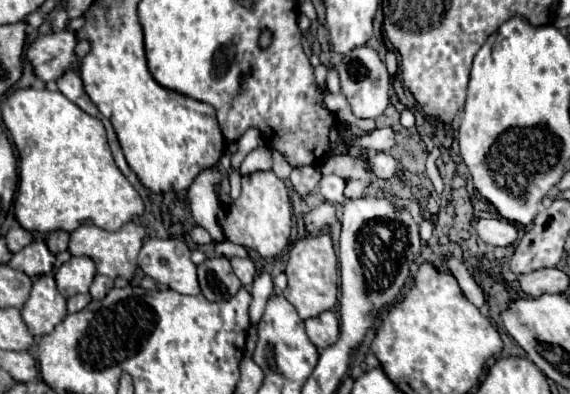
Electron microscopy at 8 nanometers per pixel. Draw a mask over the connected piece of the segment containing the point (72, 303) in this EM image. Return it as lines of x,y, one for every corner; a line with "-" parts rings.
76,294
76,296
70,296
70,298
68,298
68,312
72,314
72,312
78,312
78,310
86,308
90,300
92,300
90,294

